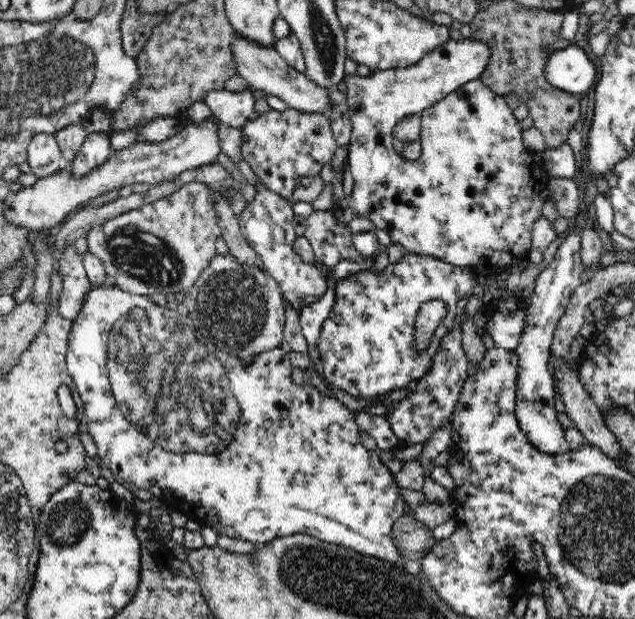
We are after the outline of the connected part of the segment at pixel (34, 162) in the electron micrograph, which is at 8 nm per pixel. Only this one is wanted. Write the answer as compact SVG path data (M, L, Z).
M38 133L34 135L29 141L27 152L30 171L38 178L52 175L61 168L68 169L55 134Z

